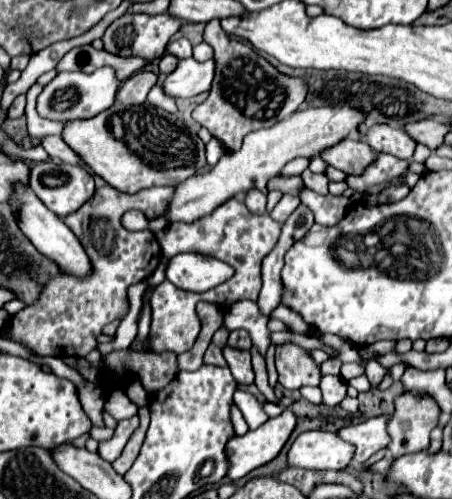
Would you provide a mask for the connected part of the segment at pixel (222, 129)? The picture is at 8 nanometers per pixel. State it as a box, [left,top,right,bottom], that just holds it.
[192,20,304,152]

